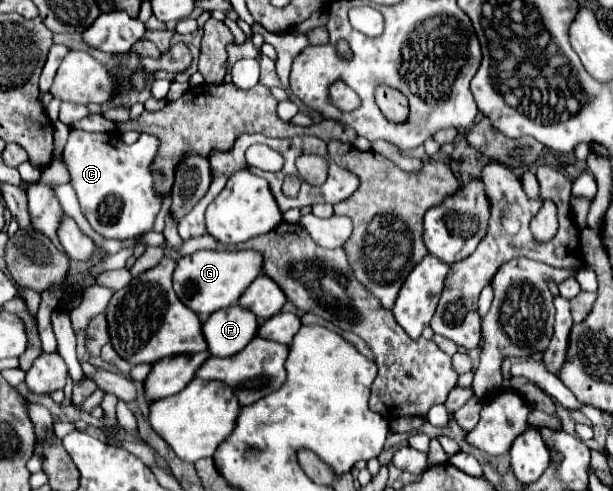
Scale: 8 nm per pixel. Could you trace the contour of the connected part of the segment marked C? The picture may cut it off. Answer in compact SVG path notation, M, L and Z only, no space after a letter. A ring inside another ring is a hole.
M71 130L63 150L63 160L69 168L71 186L77 192L81 210L91 228L105 238L129 240L149 232L153 228L155 216L161 210L161 198L157 198L153 190L153 178L149 172L149 164L157 154L159 140L151 134L141 134L135 144L121 144L117 148L109 140L111 134L89 134L83 130ZM111 202L119 202L121 208L117 210L117 214L109 214L105 218L103 214L107 212L107 208L111 208Z

